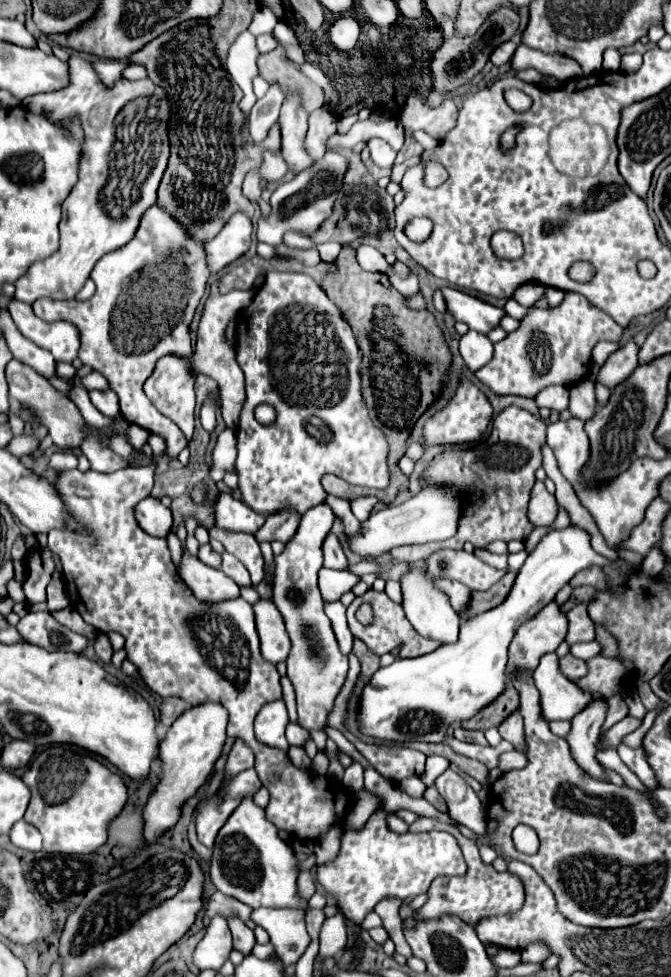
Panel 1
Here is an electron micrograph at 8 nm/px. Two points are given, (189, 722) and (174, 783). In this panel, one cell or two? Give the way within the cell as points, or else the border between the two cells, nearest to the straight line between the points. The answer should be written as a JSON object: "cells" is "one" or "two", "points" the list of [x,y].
{"cells":"one","points":[[196,745]]}

